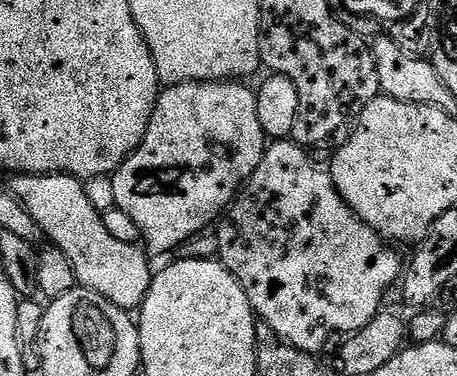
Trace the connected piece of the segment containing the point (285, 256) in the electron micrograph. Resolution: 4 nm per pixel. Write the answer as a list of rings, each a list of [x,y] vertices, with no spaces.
[[[290,138],[269,143],[264,149],[262,162],[254,170],[254,174],[248,179],[247,184],[240,189],[236,199],[232,201],[230,207],[219,221],[218,227],[220,229],[216,232],[216,248],[220,251],[218,253],[220,263],[228,269],[231,276],[236,277],[236,281],[242,286],[252,311],[256,313],[257,317],[270,330],[274,330],[274,334],[280,339],[287,340],[289,344],[294,345],[298,350],[316,354],[319,353],[319,348],[323,346],[324,335],[327,332],[353,334],[362,330],[375,318],[376,314],[381,311],[382,305],[380,303],[383,302],[388,287],[395,280],[397,283],[401,279],[402,267],[400,268],[400,256],[395,252],[397,249],[389,246],[383,236],[379,236],[369,224],[362,222],[362,218],[358,218],[358,214],[354,214],[354,210],[350,210],[348,203],[338,194],[331,175],[325,169],[323,172],[308,156],[311,155]]]

